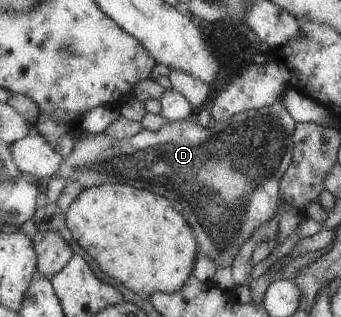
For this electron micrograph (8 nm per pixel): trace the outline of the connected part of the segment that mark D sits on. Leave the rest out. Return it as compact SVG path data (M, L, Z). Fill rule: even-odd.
M282 93L277 100L273 102L273 105L233 114L228 120L223 120L222 122L211 121L210 125L206 128L197 124L192 119L180 119L179 121L165 122L163 127L156 132L142 129L139 133L128 138L121 138L120 140L109 137L103 132L96 134L84 132L84 134L81 134L78 139L74 139L71 152L61 160L53 178L60 177L66 182L65 185L74 183L80 185L82 189L101 184L125 184L138 190L149 190L151 193L172 199L173 202L180 203L182 206L182 216L194 233L197 251L202 251L206 256L209 256L216 267L231 265L237 248L252 234L252 231L258 225L264 224L265 221L267 221L278 209L280 177L285 169L287 169L289 163L291 163L293 147L291 135L296 124L296 121L293 121L293 118L280 104L280 96L282 96Z

